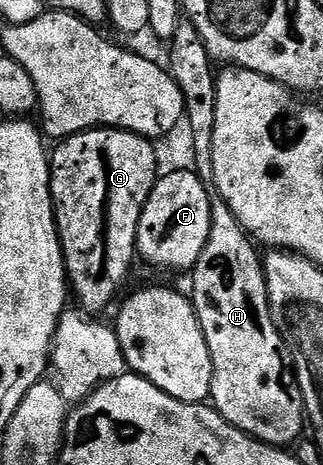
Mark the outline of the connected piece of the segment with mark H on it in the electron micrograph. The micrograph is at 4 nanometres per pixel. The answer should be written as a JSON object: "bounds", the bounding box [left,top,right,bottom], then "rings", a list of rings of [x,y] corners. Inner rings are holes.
{"bounds":[190,194,306,449],"rings":[[[210,194],[210,209],[210,237],[206,241],[206,249],[202,249],[202,257],[198,257],[190,272],[192,307],[196,310],[202,333],[206,337],[206,345],[212,354],[210,403],[225,421],[238,430],[262,441],[267,447],[288,449],[305,434],[306,412],[300,383],[296,379],[293,364],[288,360],[290,351],[286,346],[285,336],[274,325],[270,313],[262,255],[261,252],[256,252],[257,244],[240,224],[238,217],[234,217],[230,205],[222,196]]]}

